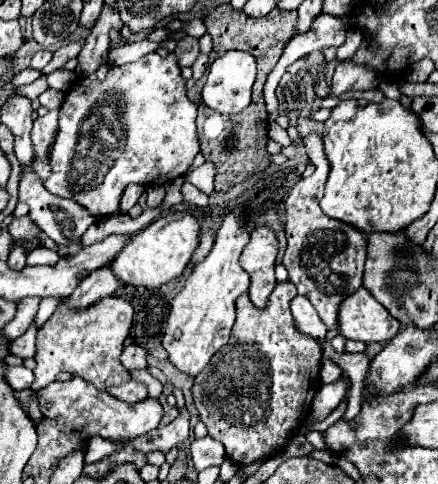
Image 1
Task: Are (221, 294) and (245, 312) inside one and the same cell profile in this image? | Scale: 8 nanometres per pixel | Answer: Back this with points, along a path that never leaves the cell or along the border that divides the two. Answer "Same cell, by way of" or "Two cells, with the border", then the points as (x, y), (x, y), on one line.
Two cells, with the border (197, 376), (208, 365), (214, 354), (217, 354), (229, 342), (236, 319), (236, 300), (242, 294), (248, 293)

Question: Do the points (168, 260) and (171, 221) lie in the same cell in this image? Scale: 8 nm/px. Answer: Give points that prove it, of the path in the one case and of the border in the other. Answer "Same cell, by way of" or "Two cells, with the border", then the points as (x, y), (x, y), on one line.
Same cell, by way of (162, 242)

